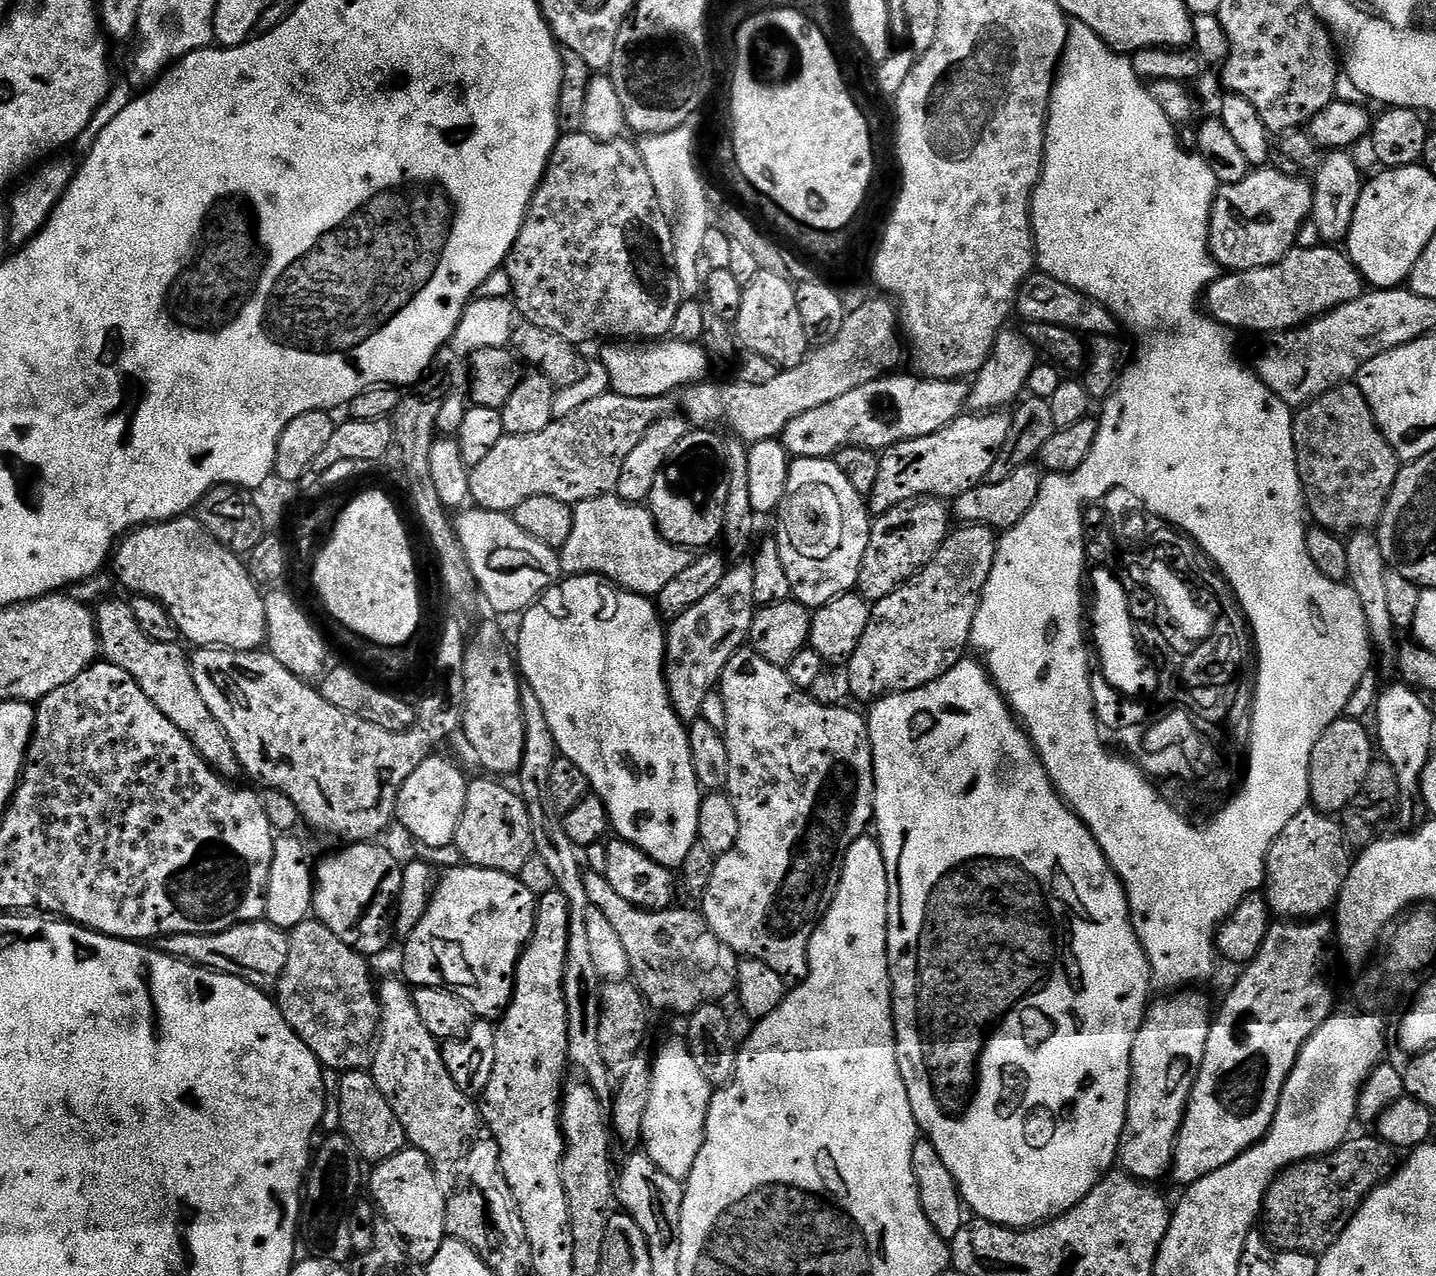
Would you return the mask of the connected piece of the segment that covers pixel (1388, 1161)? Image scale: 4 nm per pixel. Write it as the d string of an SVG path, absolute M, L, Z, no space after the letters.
M1379 1135L1349 1137L1340 1147L1329 1152L1327 1156L1318 1156L1311 1160L1299 1160L1277 1175L1264 1196L1262 1220L1268 1223L1268 1228L1274 1235L1280 1236L1279 1247L1284 1250L1295 1250L1309 1254L1322 1254L1346 1230L1348 1223L1361 1206L1365 1197L1387 1179L1395 1169L1395 1149L1386 1143Z

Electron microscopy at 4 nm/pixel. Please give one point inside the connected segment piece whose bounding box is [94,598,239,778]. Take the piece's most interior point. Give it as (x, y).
(164, 672)

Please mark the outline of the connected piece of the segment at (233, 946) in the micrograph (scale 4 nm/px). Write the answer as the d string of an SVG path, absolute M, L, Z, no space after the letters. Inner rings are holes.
M267 919L251 920L245 924L235 924L221 932L178 933L163 941L163 951L179 960L189 960L202 968L213 968L215 972L225 972L231 976L241 976L256 988L267 989L275 985L286 969L290 957L289 933L279 923L268 924Z

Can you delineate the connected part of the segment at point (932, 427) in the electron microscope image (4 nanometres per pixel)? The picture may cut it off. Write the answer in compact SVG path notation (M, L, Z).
M889 374L880 377L879 380L866 382L862 386L854 386L854 390L842 394L842 398L834 398L832 402L826 402L814 410L806 410L804 414L798 414L798 418L792 419L790 426L786 426L782 434L782 443L789 457L832 458L837 455L835 452L848 447L852 447L853 450L862 448L883 450L903 440L934 434L950 422L954 422L965 411L970 388L963 379L933 380L923 374L896 375L900 374Z

